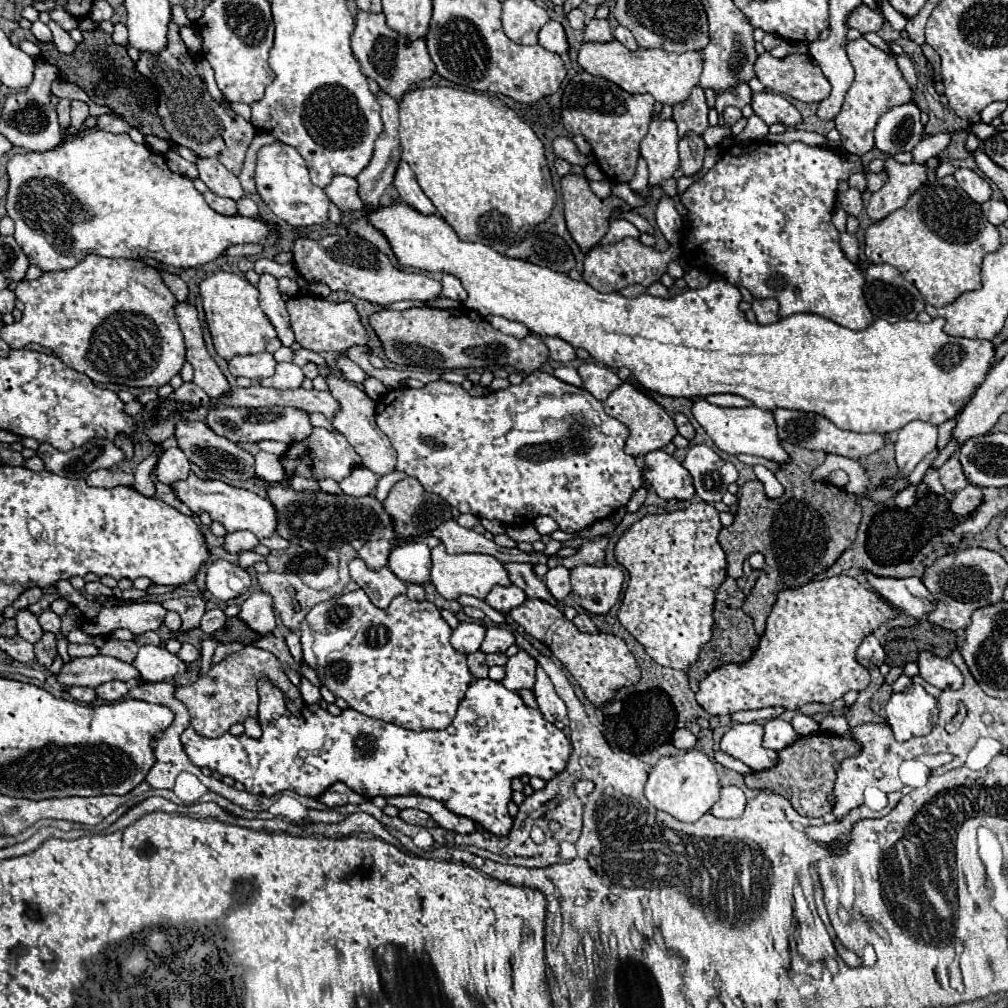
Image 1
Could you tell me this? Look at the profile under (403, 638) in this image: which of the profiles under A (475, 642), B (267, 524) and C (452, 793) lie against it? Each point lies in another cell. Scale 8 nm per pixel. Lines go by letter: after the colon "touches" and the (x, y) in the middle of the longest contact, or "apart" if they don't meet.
A: touches (453, 646)
B: apart
C: touches (409, 728)

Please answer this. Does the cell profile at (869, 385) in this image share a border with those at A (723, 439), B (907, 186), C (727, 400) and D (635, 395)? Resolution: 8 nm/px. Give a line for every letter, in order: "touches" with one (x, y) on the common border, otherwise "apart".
A: touches (761, 408)
B: apart
C: touches (732, 394)
D: touches (637, 381)

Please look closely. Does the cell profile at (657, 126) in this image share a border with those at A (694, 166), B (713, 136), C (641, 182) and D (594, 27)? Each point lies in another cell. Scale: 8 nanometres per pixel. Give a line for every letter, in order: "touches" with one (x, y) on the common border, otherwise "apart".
A: touches (677, 152)
B: apart
C: touches (647, 168)
D: apart

